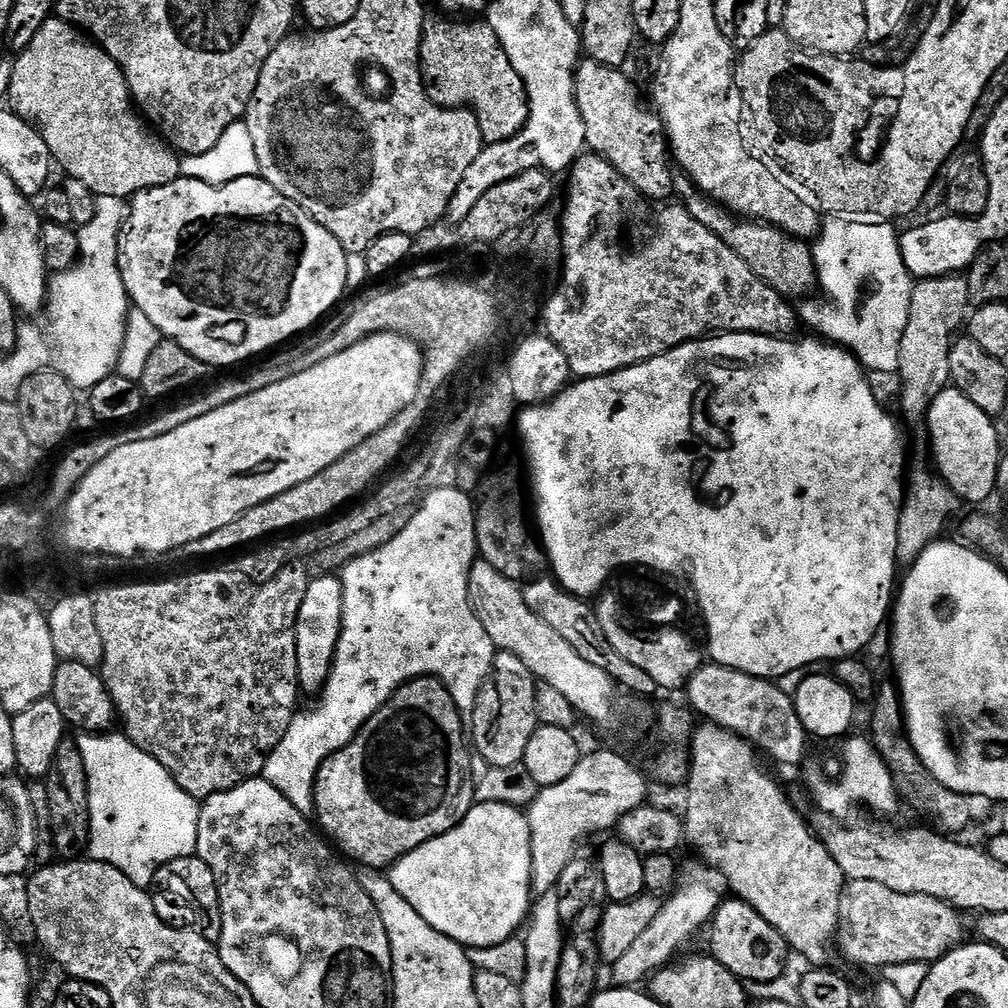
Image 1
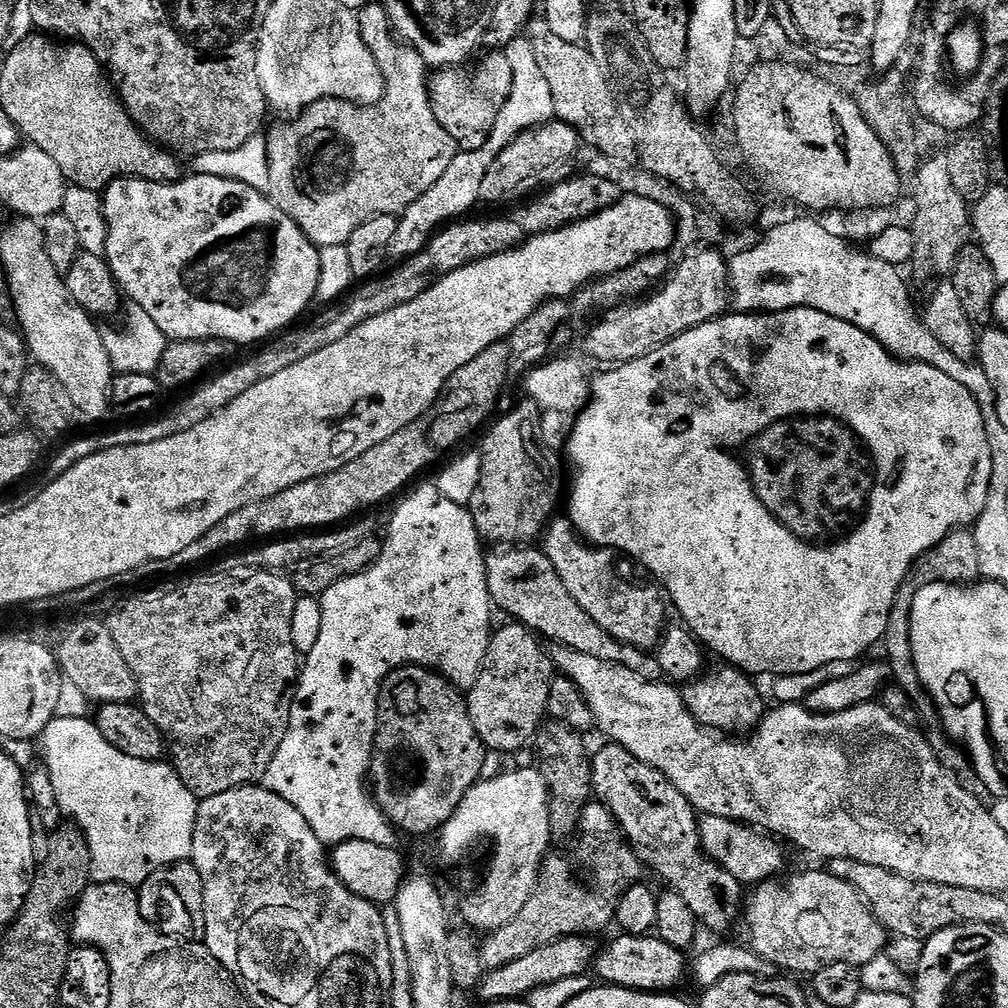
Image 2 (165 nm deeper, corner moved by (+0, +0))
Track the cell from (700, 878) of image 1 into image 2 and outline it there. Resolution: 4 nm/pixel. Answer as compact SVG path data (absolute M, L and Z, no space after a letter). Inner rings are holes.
M701 815L700 841L704 847L704 853L715 864L722 866L726 874L734 874L741 884L755 886L781 875L784 868L784 848L777 837L759 829L751 824L742 824L739 820L722 818L721 816Z

